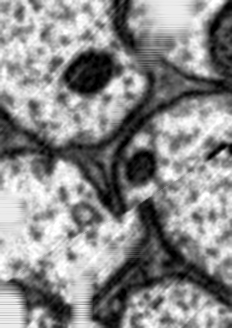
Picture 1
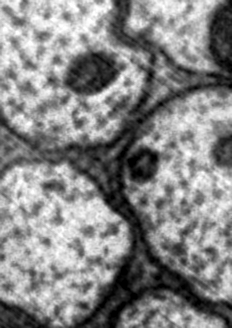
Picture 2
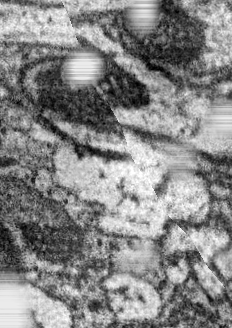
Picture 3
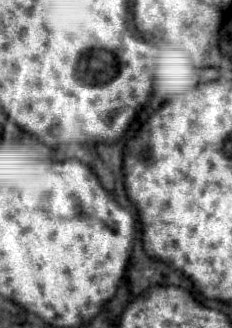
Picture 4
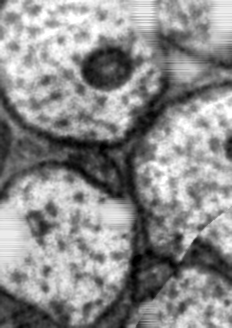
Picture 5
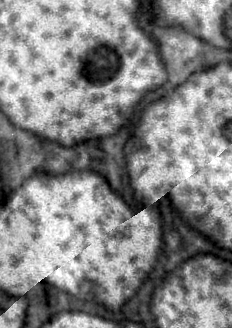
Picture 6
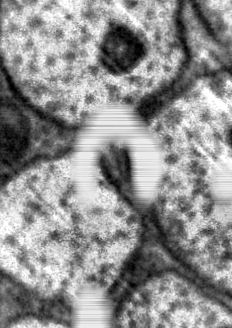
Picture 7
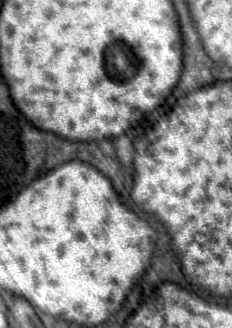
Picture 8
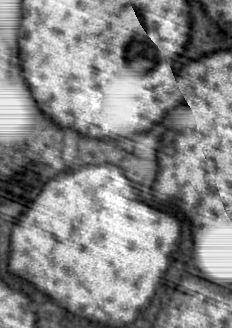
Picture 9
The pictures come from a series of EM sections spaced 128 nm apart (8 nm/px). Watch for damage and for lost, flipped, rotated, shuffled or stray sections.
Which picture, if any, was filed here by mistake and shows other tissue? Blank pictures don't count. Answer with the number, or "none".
3

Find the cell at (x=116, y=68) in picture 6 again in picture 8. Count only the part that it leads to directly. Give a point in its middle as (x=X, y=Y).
(x=87, y=52)

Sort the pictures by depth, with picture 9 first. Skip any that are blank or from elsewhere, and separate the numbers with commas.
9, 8, 7, 6, 5, 4, 2, 1

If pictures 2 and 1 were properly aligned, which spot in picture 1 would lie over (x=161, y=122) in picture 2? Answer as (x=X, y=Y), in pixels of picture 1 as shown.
(x=165, y=120)

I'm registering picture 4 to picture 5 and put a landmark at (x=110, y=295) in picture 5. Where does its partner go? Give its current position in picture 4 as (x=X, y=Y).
(x=110, y=289)

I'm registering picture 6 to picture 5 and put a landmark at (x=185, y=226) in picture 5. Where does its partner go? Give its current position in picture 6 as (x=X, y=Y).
(x=202, y=200)

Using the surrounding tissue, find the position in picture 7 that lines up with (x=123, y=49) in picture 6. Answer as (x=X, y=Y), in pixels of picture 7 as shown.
(x=135, y=45)

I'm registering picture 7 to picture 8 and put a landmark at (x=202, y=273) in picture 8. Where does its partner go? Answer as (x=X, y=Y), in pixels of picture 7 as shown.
(x=199, y=260)

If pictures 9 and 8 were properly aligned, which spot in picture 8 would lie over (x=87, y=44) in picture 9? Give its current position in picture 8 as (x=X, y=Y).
(x=73, y=41)

